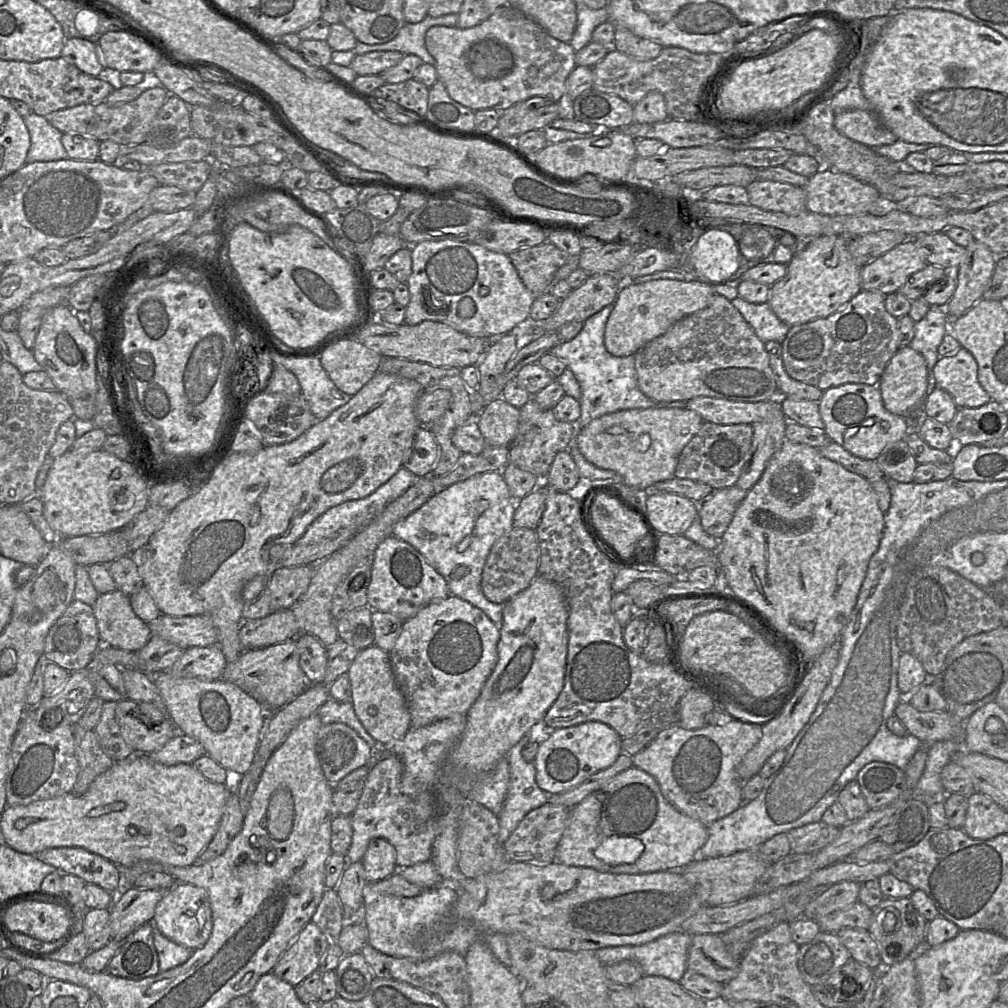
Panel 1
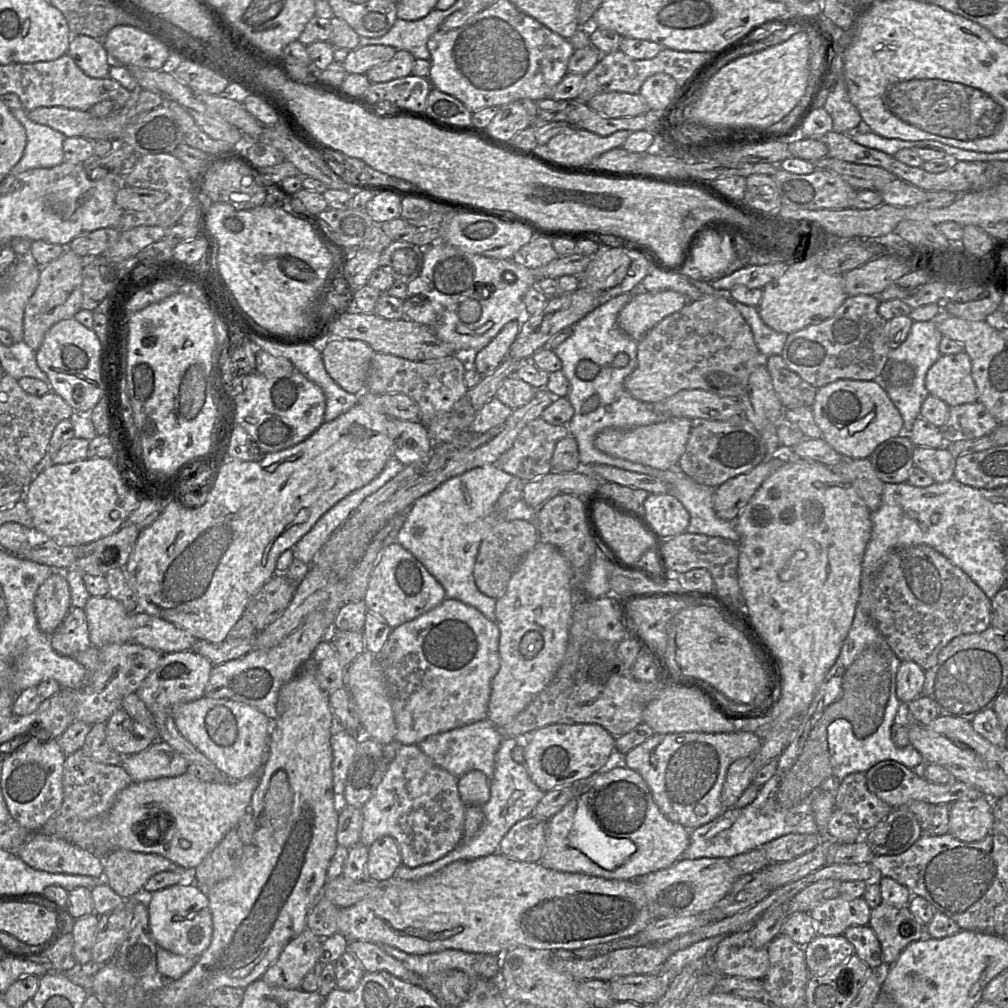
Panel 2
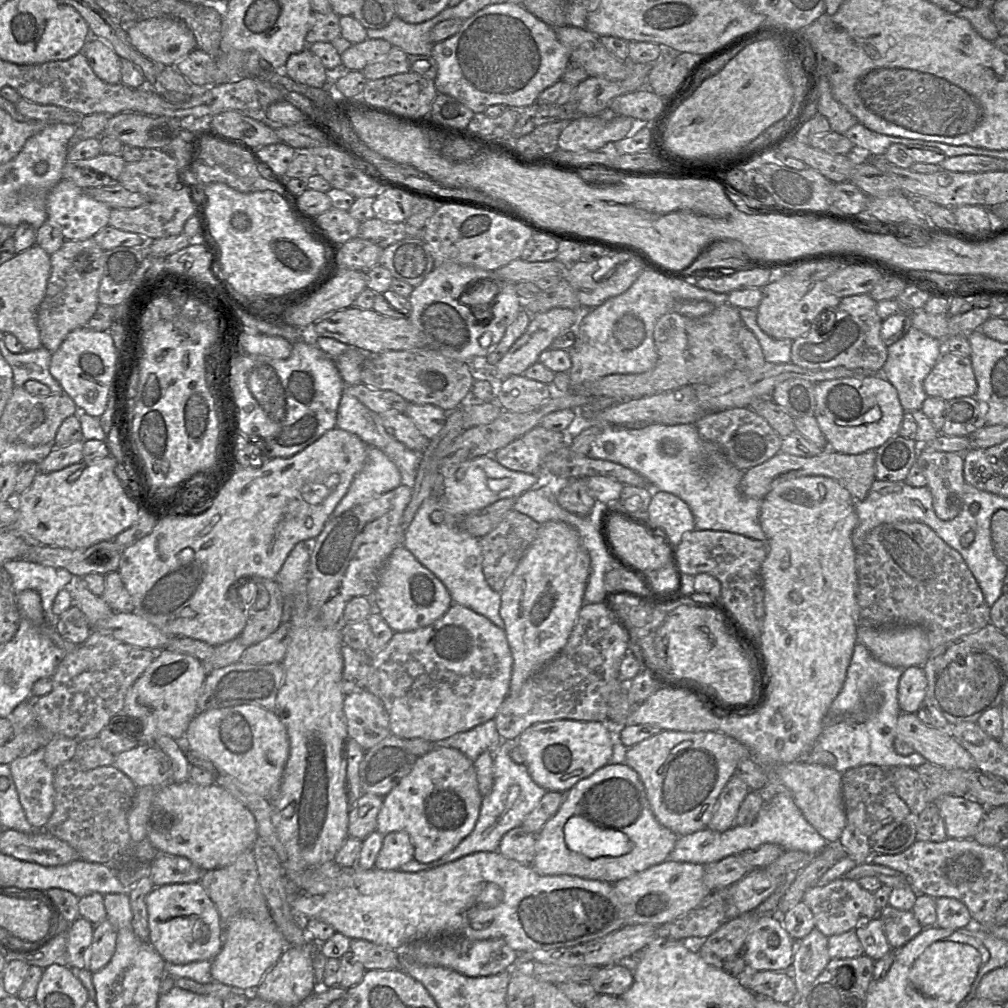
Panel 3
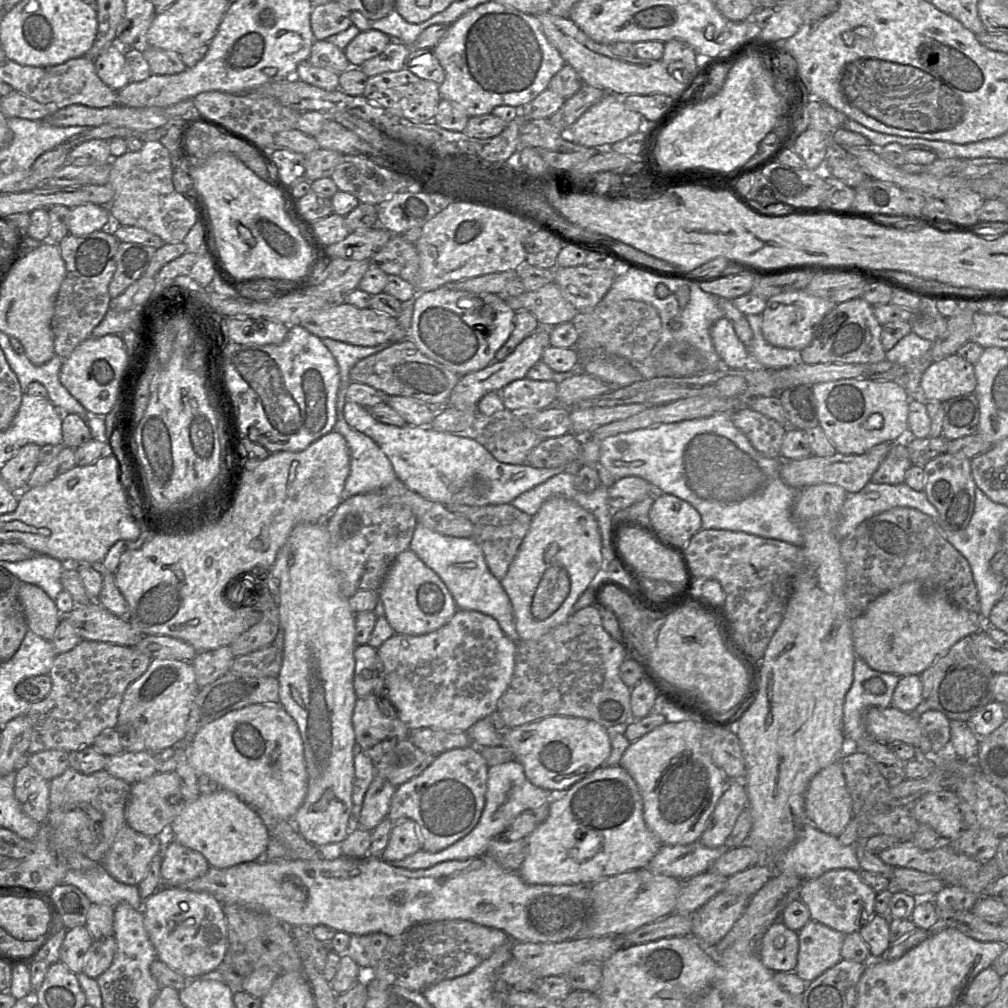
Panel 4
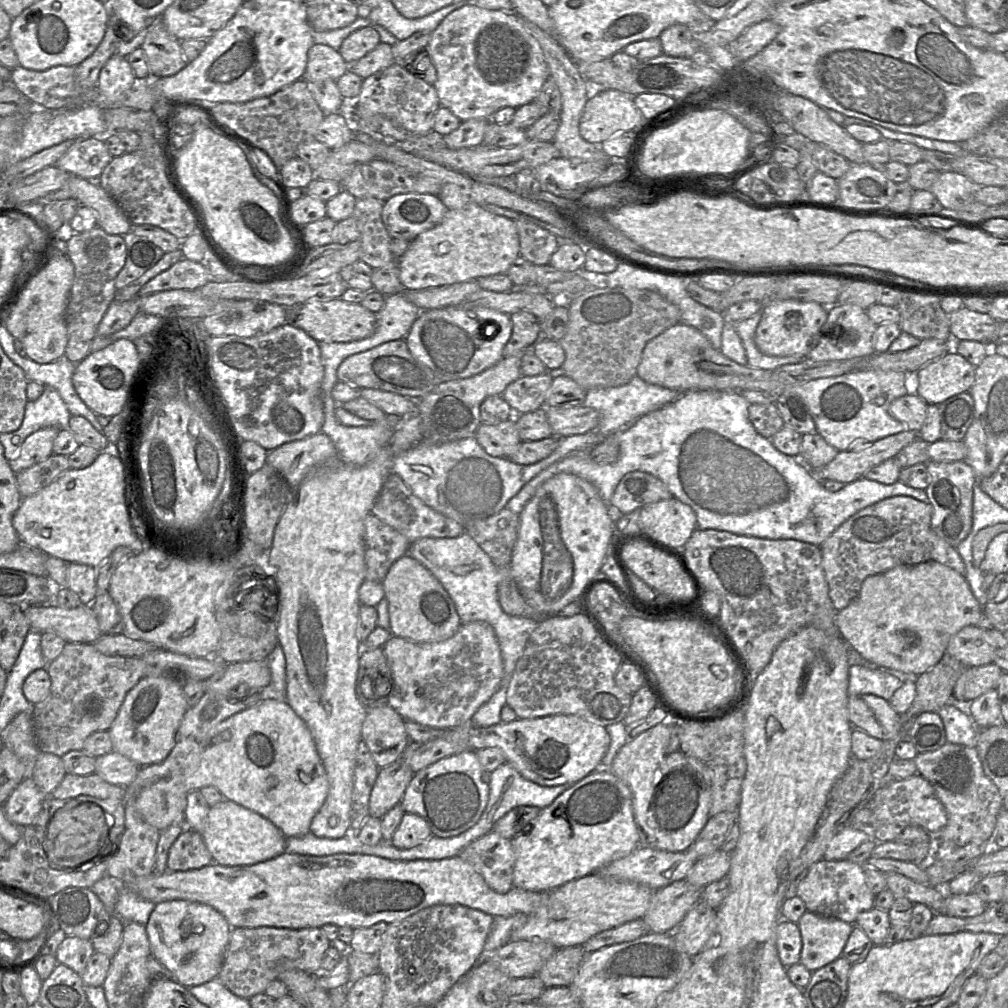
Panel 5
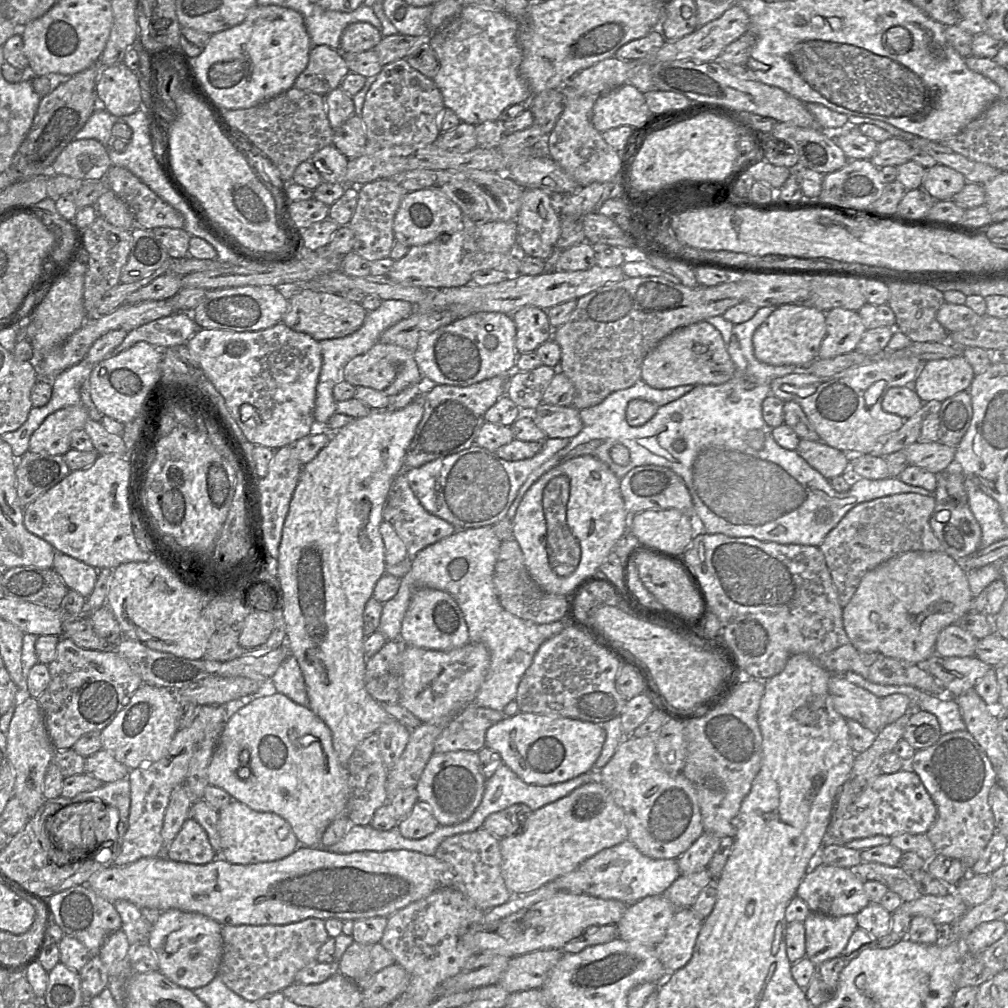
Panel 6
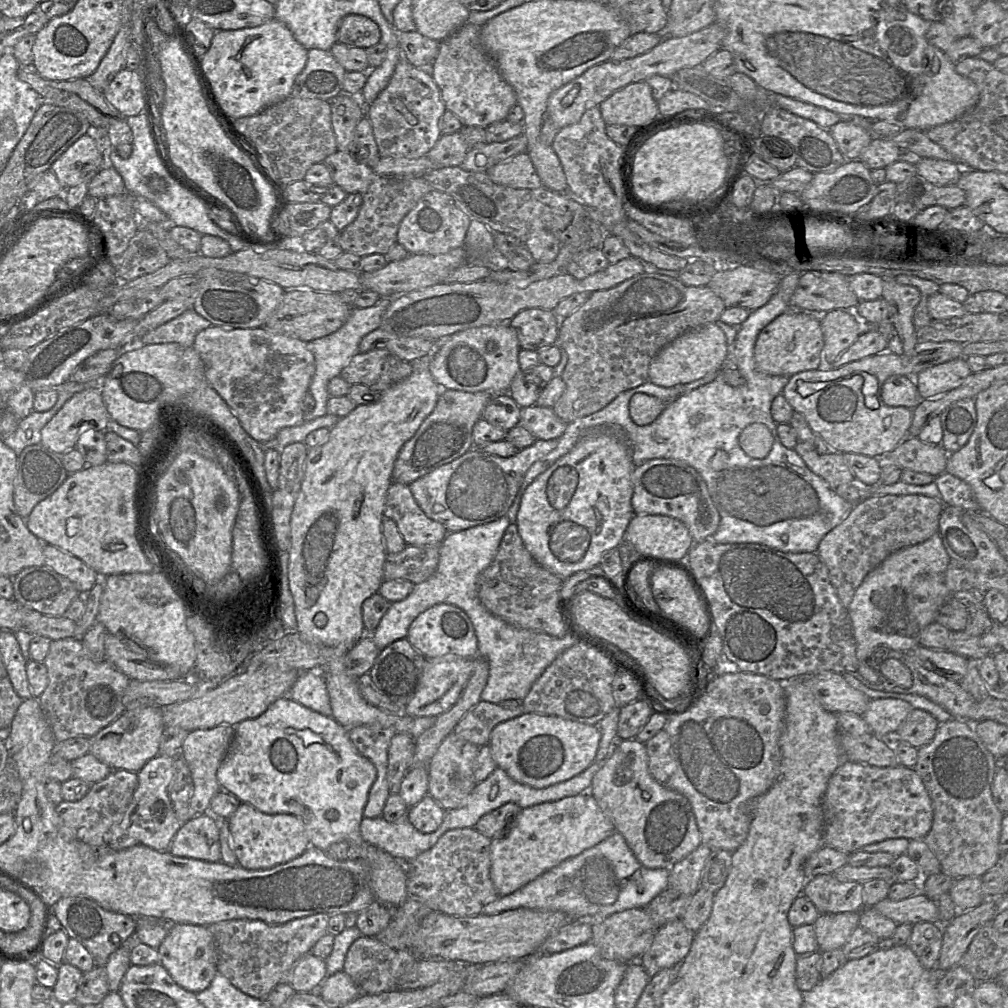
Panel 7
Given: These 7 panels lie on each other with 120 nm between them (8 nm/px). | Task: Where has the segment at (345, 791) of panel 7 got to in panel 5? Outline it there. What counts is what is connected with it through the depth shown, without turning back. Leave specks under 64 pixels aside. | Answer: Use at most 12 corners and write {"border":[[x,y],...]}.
{"border":[[284,698],[219,723],[194,773],[144,788],[163,831],[217,788],[286,838],[329,792],[311,732]]}

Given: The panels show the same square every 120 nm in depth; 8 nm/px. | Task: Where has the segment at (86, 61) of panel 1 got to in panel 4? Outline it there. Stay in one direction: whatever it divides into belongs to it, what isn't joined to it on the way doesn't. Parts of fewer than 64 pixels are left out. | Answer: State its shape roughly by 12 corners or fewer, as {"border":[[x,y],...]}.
{"border":[[112,44],[94,66],[115,91],[131,82],[124,49]]}

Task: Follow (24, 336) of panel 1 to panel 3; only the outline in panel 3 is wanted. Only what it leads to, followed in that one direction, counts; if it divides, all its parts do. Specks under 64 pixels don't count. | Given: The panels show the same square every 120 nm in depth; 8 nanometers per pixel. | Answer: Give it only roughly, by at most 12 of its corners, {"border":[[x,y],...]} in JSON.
{"border":[[66,240],[50,255],[38,308],[54,353],[99,305],[104,250]]}

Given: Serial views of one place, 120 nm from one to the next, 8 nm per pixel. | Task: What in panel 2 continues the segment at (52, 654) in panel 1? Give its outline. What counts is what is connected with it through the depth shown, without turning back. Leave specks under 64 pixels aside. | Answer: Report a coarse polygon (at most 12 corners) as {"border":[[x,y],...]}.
{"border":[[70,608],[50,635],[71,658],[93,647],[84,608]]}

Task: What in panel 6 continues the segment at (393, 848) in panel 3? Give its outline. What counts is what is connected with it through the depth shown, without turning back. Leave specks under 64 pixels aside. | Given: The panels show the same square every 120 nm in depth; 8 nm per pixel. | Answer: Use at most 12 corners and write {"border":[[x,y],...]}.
{"border":[[417,802],[397,824],[407,839],[422,839],[438,826],[430,808]]}

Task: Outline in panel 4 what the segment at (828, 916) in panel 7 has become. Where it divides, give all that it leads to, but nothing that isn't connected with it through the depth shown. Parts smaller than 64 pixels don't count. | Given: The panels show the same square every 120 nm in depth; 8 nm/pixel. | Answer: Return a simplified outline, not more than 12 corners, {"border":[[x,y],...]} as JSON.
{"border":[[810,920],[795,973],[806,983],[836,965],[845,934]]}

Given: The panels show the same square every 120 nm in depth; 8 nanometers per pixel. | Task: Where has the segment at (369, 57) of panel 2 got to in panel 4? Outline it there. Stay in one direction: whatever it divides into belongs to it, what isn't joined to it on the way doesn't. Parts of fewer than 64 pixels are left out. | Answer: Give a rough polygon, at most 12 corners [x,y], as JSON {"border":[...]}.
{"border":[[370,29],[344,49],[350,67],[380,54],[390,37]]}

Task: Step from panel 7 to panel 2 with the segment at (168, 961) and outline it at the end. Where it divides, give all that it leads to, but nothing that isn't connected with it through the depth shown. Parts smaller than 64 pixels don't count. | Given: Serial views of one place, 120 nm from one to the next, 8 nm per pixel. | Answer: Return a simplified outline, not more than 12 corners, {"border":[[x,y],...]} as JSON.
{"border":[[185,880],[145,899],[151,933],[174,954],[210,945],[209,899]]}

